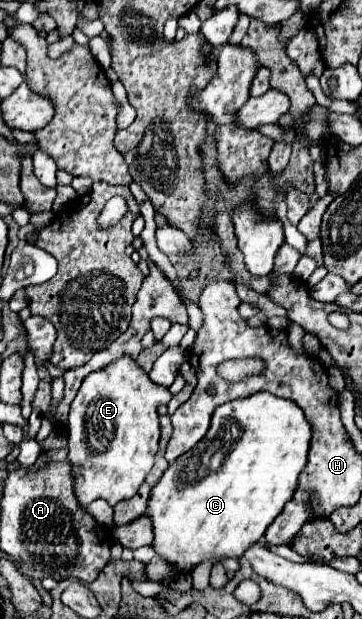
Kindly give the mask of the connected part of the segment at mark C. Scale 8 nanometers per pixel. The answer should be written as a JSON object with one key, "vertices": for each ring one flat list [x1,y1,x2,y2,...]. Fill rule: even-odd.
{"vertices":[[259,392,249,398,221,404,213,414,207,436,193,450,169,464,159,482,149,492,147,516,151,518,153,526,151,546,155,548,157,556,171,564,171,568,179,574,191,574,203,562,217,564,223,558,241,558,243,552,253,546,265,534,267,526,281,514,285,502,291,500,295,482,307,464,309,440,311,426,303,410,289,400,271,396,269,392],[197,448,221,448,225,452,225,460,217,472,207,474,203,480,195,480,193,484,181,482,179,478,183,468,187,466,189,458,195,458,193,452,197,452]]}

